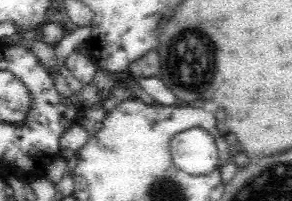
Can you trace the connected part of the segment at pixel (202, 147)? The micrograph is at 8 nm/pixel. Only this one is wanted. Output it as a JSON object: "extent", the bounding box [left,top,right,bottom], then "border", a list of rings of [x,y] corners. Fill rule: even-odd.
{"extent":[169,128,219,176],"border":[[[189,128],[174,136],[169,147],[176,168],[192,176],[210,174],[219,159],[212,135],[201,128]]]}

